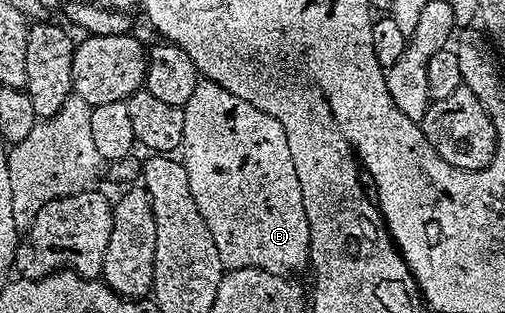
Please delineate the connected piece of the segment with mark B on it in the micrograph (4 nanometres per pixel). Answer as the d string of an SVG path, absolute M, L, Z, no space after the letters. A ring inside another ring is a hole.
M198 78L194 91L183 107L183 141L179 148L181 164L187 169L187 181L191 185L191 197L195 197L195 205L199 205L199 213L203 213L203 221L207 221L207 229L211 229L211 237L215 237L215 249L219 249L219 261L222 268L234 271L244 267L258 267L272 275L292 276L293 271L301 271L310 266L309 262L309 226L307 213L303 209L303 189L299 189L299 176L295 174L295 161L291 161L291 145L287 145L287 133L283 133L283 125L271 117L271 113L263 113L263 109L255 109L251 101L243 101L243 97L235 97L223 85L215 85L215 81Z

